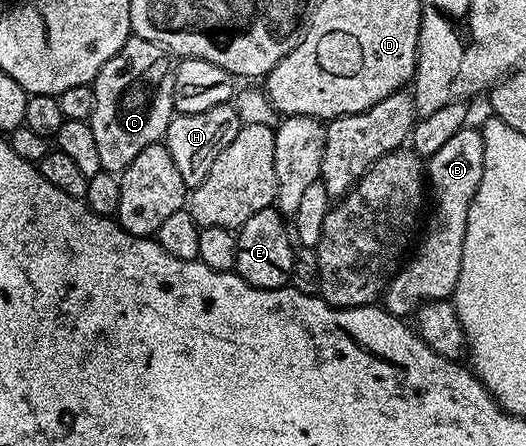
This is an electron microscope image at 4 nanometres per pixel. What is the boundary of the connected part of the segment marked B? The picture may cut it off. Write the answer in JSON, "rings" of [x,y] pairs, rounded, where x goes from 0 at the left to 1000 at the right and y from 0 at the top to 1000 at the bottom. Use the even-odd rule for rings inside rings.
{"rings":[[[884,283],[831,336],[810,361],[808,395],[816,406],[816,430],[827,437],[827,469],[819,475],[819,496],[812,502],[812,522],[789,567],[736,639],[726,666],[726,688],[760,713],[774,713],[791,691],[816,673],[850,673],[863,666],[869,623],[876,614],[876,570],[884,552],[884,507],[892,489],[892,462],[907,417],[914,417],[918,388],[918,298],[909,285]]]}

